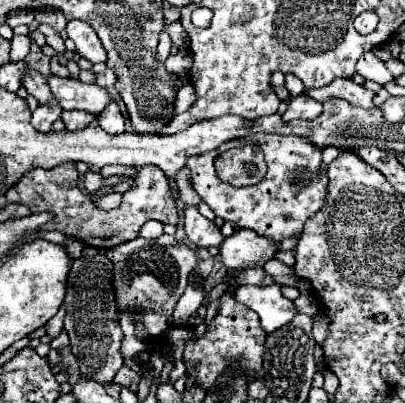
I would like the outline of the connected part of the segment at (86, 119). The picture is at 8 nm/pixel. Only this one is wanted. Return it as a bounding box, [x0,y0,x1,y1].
[62,110,96,130]

